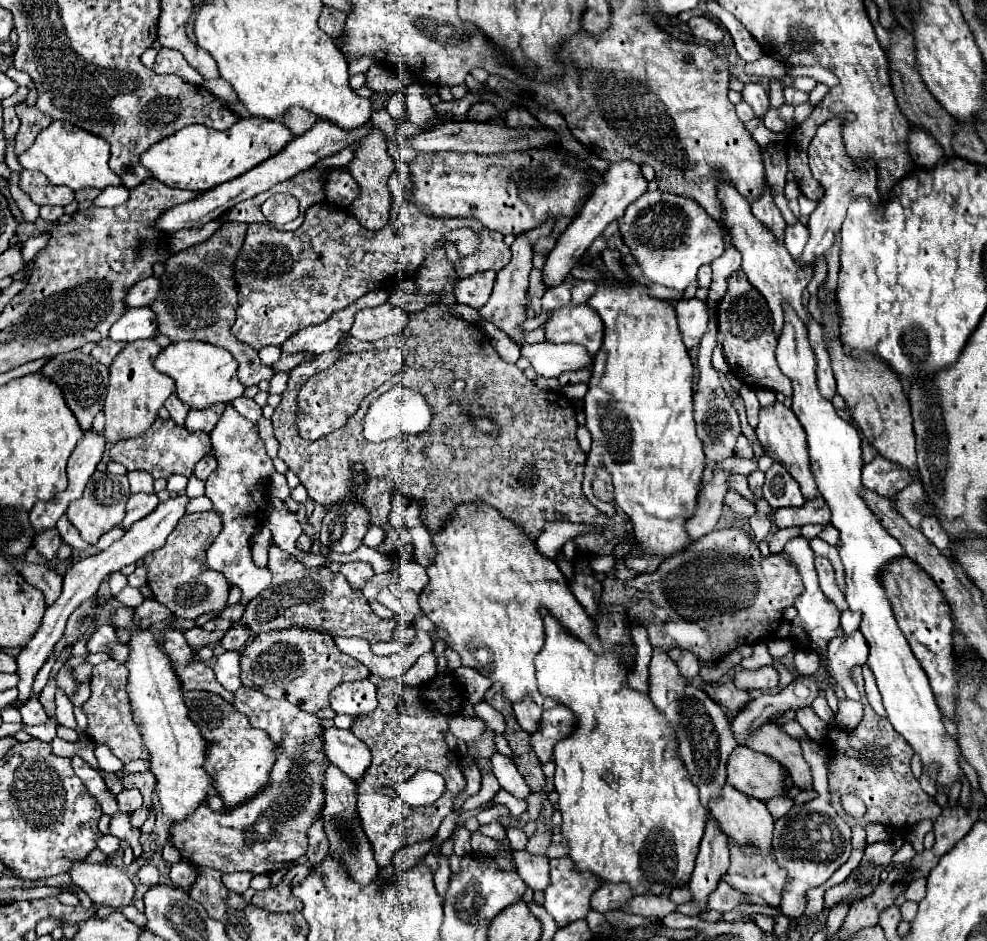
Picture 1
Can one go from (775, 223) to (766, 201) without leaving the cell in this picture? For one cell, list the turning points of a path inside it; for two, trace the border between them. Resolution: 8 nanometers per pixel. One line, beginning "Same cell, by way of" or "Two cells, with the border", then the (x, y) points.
Same cell, by way of (776, 218)

